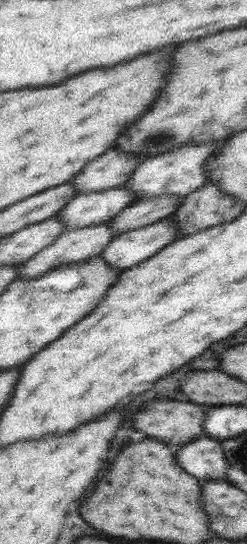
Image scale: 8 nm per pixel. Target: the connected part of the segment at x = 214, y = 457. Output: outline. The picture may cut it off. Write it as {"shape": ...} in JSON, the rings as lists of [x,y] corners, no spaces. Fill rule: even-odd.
{"shape":[[[200,435],[176,451],[176,461],[180,467],[202,481],[220,480],[226,473],[226,460],[219,441]]]}

